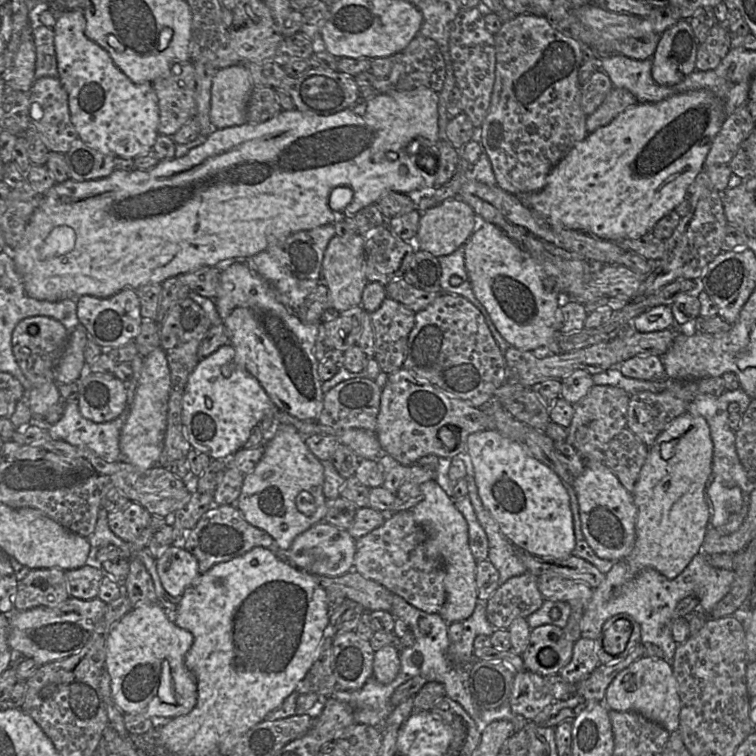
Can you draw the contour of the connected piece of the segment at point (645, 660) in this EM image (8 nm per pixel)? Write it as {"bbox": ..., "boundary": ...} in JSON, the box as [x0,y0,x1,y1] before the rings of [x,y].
{"bbox":[604,657,680,733],"boundary":[[[641,657],[615,676],[607,687],[604,705],[609,710],[637,712],[670,733],[679,729],[680,698],[672,665],[663,658]]]}

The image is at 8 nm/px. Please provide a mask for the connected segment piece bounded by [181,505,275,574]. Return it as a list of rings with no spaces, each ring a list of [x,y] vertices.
[[[219,505],[208,509],[181,543],[198,561],[200,574],[215,564],[227,562],[255,547],[270,548],[274,552],[274,539],[264,530],[249,524],[235,505]]]

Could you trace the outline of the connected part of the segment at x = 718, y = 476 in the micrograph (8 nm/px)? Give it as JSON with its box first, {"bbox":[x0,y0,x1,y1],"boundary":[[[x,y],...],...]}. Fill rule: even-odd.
{"bbox":[688,388,755,535],"boundary":[[[738,388],[734,391],[725,390],[720,396],[713,396],[710,394],[701,394],[697,396],[689,405],[688,413],[694,416],[702,416],[706,419],[709,427],[711,438],[713,442],[713,459],[712,459],[712,473],[706,482],[706,490],[715,481],[727,487],[739,487],[743,497],[743,507],[740,512],[734,514],[734,518],[729,520],[726,525],[718,528],[721,535],[729,535],[734,533],[743,523],[750,506],[750,495],[755,488],[755,483],[749,479],[746,470],[741,464],[735,446],[735,432],[729,426],[729,412],[728,405],[731,402],[739,404],[739,414],[747,410],[752,398],[742,389]]]}

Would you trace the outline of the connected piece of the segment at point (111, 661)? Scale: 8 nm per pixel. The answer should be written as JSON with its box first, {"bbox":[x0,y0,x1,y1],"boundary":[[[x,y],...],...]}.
{"bbox":[106,602,197,726],"boundary":[[[158,602],[141,603],[125,614],[112,627],[107,640],[106,670],[111,679],[112,696],[119,709],[124,714],[150,718],[156,726],[191,712],[197,703],[197,681],[185,665],[185,656],[193,641],[193,634],[171,621]]]}

